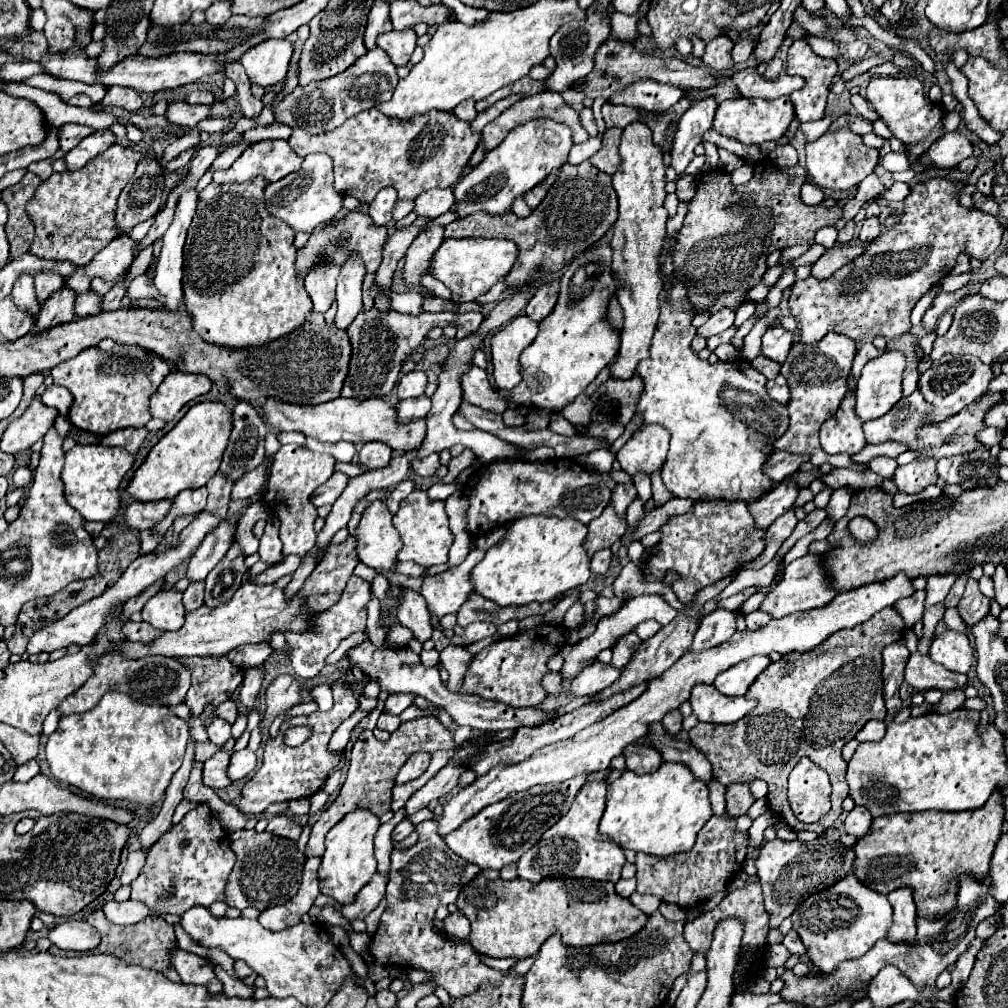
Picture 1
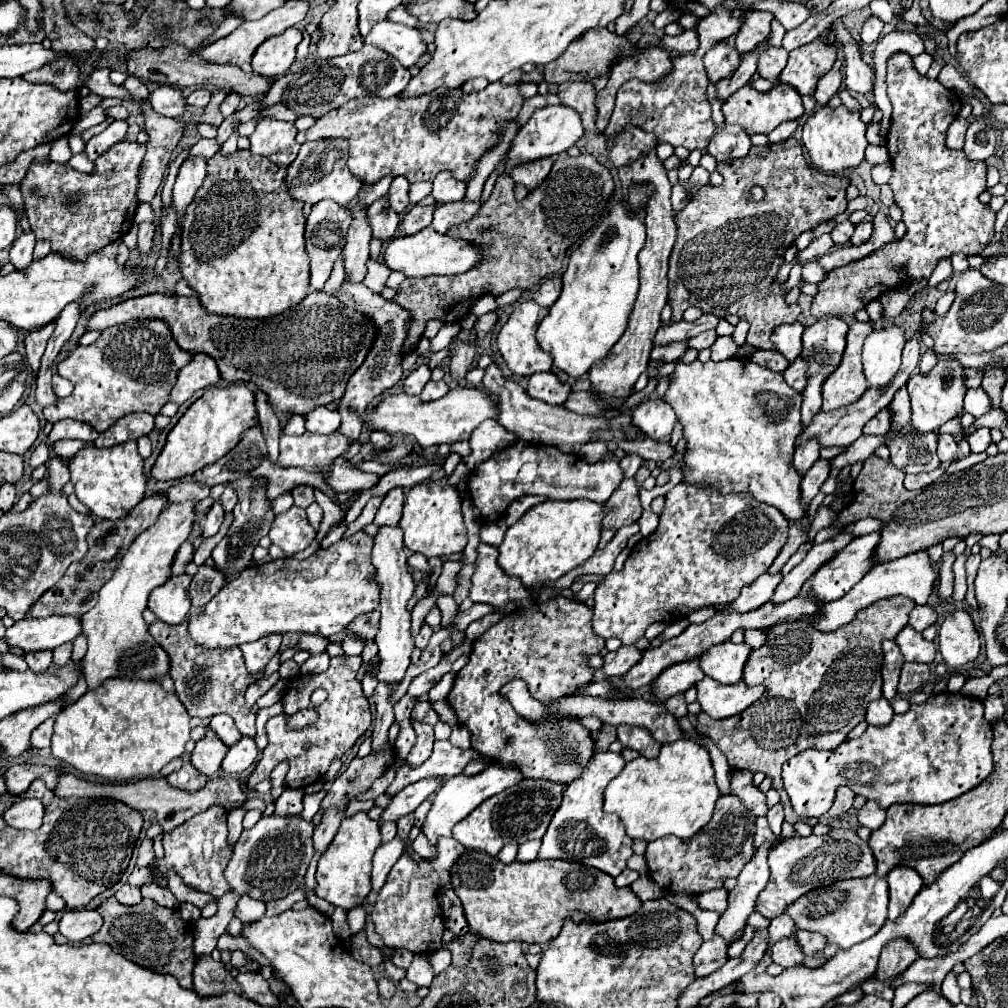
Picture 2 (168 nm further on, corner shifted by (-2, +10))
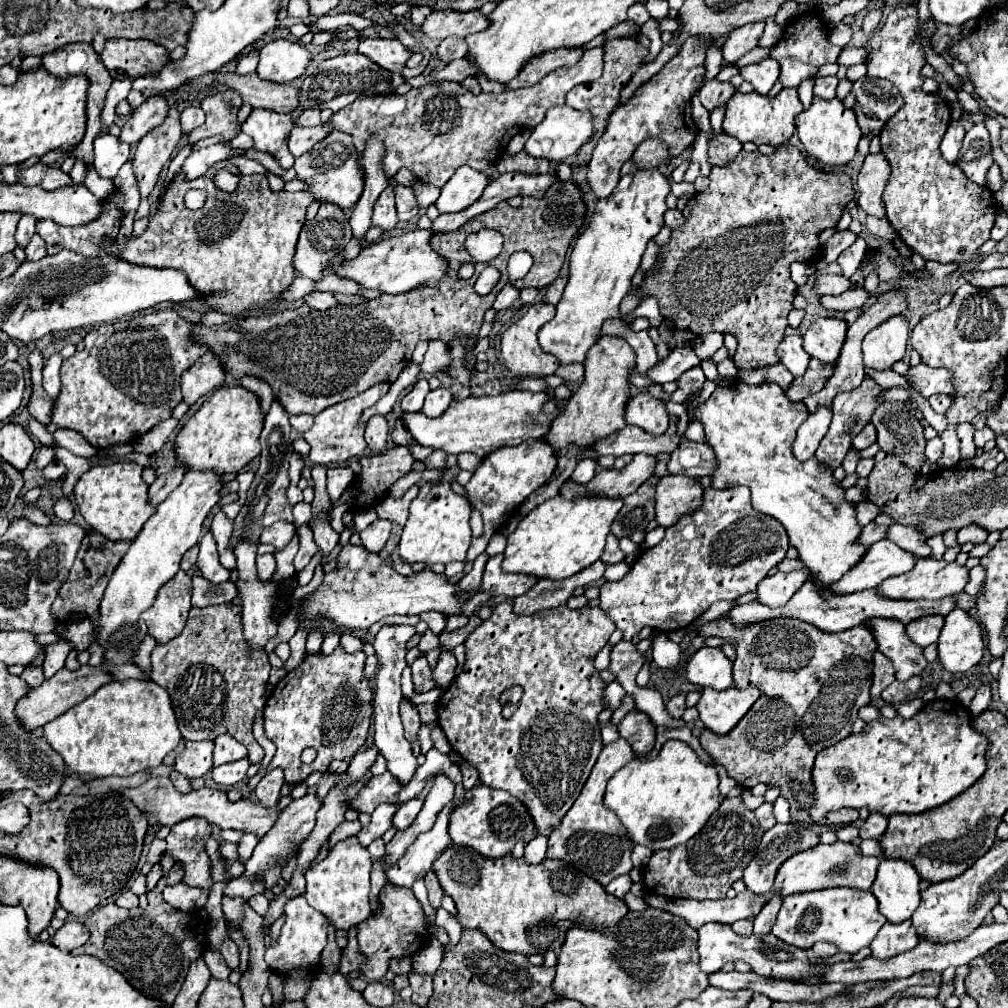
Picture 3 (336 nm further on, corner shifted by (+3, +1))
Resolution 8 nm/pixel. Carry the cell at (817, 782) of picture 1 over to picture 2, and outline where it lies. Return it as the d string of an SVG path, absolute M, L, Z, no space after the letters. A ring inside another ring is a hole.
M932 694L924 704L912 704L910 710L906 714L894 714L894 720L886 726L868 726L866 732L858 738L848 738L844 740L838 748L832 750L804 750L798 756L790 758L784 766L782 766L782 780L784 780L784 790L790 796L792 808L800 818L818 818L822 814L828 812L828 808L834 802L834 794L838 786L848 786L854 794L864 796L866 800L876 800L882 808L888 808L892 804L942 804L948 802L952 798L958 798L960 794L968 792L970 788L974 788L976 784L980 784L990 772L992 772L992 752L990 752L990 744L992 744L992 728L984 718L984 706L980 700L972 698L972 696L964 696L964 694Z

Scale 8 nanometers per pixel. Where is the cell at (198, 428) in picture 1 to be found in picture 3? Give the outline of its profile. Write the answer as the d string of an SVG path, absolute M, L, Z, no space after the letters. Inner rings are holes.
M219 387L181 427L175 437L173 457L185 461L189 469L237 473L253 457L259 455L259 433L263 429L263 413L257 397L243 387Z

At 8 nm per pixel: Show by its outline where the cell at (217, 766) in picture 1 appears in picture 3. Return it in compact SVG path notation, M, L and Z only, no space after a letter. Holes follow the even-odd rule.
M187 741L185 751L177 757L175 769L187 779L197 779L213 767L213 741Z

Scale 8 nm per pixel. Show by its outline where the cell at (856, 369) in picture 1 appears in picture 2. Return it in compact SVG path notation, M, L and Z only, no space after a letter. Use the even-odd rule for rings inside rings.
M921 280L905 290L892 290L879 297L878 300L885 307L886 319L893 319L894 316L898 316L906 307L914 292L926 286L927 280Z

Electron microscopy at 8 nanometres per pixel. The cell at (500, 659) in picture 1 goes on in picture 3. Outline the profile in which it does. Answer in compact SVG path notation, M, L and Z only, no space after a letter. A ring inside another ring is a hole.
M509 599L499 601L493 605L491 617L465 641L463 671L437 701L439 725L453 751L479 771L483 785L505 789L521 799L533 815L539 835L549 835L569 811L603 749L597 715L603 711L601 691L605 683L593 667L593 659L607 645L613 631L613 621L599 607L569 609L567 605L559 605L525 617L511 611ZM511 685L521 685L525 693L515 715L505 719L501 715L503 707L499 703L499 695Z

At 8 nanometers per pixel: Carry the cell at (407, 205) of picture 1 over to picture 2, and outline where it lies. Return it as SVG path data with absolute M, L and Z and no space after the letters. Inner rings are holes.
M426 180L426 182L414 182L410 186L410 202L412 204L418 204L422 198L426 198L428 194L432 192L432 182Z

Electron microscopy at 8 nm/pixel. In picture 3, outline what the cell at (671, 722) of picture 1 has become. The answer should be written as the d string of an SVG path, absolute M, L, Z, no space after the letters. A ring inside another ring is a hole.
M679 693L679 695L671 697L669 703L667 703L667 711L669 711L669 715L675 717L675 719L679 719L685 709L687 709L687 707L685 707L685 693Z

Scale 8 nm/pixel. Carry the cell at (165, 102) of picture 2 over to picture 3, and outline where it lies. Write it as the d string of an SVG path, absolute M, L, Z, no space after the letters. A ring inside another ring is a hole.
M153 95L153 97L149 97L143 105L140 105L134 110L131 119L123 125L119 139L121 139L123 133L125 133L125 139L121 139L121 141L125 141L125 143L129 143L129 145L139 143L139 139L141 139L147 131L155 129L157 125L161 125L161 121L165 121L167 111L169 111L169 105L167 105L167 99L165 99L163 95Z

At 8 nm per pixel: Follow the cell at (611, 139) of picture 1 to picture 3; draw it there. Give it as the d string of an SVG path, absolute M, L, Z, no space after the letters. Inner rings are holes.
M647 139L647 141L643 141L637 149L635 149L635 153L633 153L633 157L631 157L631 161L635 163L635 167L637 169L649 169L649 167L657 167L659 163L669 163L669 153L667 153L667 147L659 141L659 139Z

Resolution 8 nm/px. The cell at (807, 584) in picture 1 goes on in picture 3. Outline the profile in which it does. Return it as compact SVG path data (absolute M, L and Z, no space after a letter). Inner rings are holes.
M881 539L869 545L865 557L861 557L861 561L853 565L853 569L849 569L849 573L845 573L837 585L833 585L831 593L849 595L855 591L873 589L891 575L907 573L913 565L915 557L911 553L903 551L887 539Z

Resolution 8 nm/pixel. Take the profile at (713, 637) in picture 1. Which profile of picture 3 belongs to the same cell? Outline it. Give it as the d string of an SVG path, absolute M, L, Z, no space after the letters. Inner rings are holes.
M809 569L793 571L793 573L779 571L775 575L769 575L769 577L765 577L765 581L761 581L761 585L757 585L755 601L769 605L769 607L781 607L807 581L807 577L809 577Z

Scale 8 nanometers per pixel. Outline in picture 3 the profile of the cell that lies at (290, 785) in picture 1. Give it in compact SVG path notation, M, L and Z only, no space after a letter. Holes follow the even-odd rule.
M341 647L333 651L333 655L307 655L303 663L289 671L273 689L271 697L265 703L265 737L271 739L277 747L271 763L267 765L267 773L275 767L281 767L285 771L285 783L299 785L303 783L313 771L327 771L329 763L333 759L351 759L365 743L369 733L369 721L371 721L371 699L373 689L369 687L369 681L363 675L365 667L365 653L345 653ZM305 747L317 749L317 759L311 765L301 763L299 755Z

